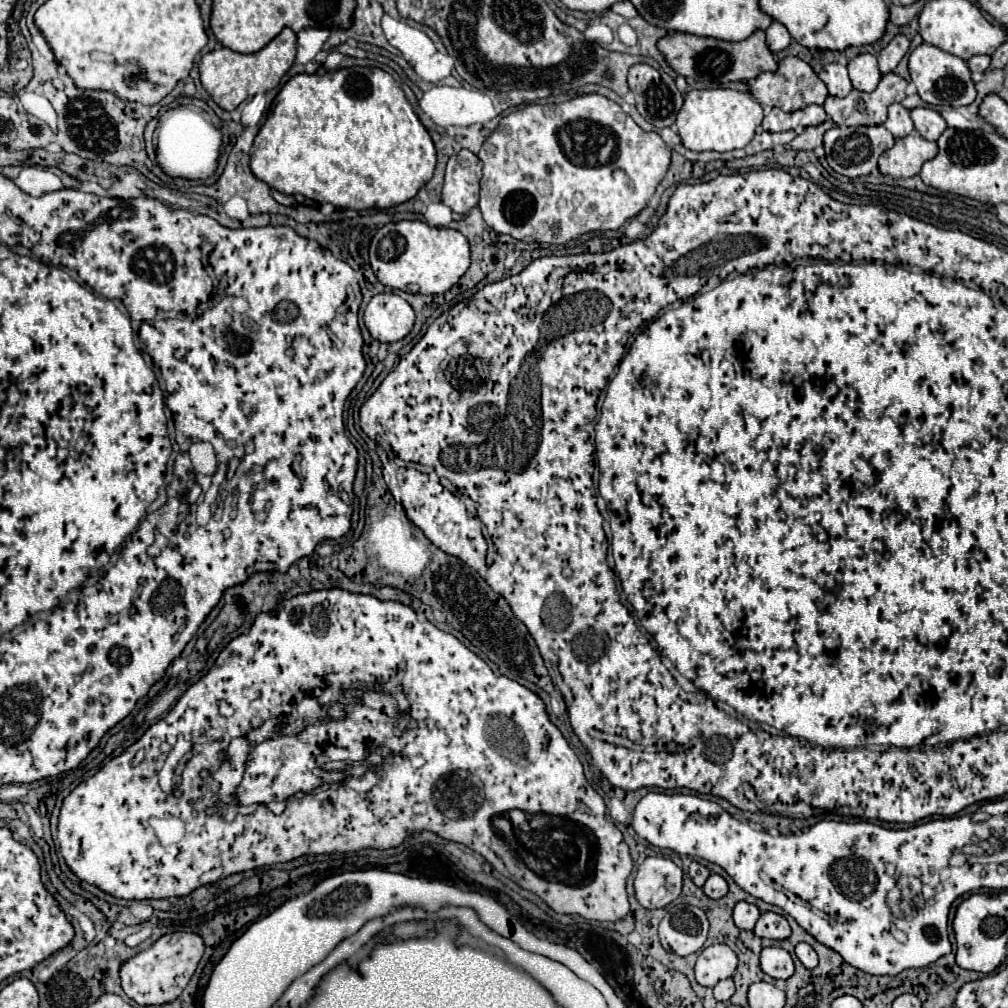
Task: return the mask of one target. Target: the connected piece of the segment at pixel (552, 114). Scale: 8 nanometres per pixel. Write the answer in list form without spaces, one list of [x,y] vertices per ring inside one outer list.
[[[584,94],[578,98],[572,98],[568,102],[553,104],[528,104],[520,110],[510,112],[500,120],[496,130],[484,140],[482,150],[478,152],[478,158],[484,162],[484,176],[480,180],[480,210],[484,222],[494,228],[500,234],[508,234],[522,242],[542,242],[542,244],[566,244],[570,240],[576,240],[578,236],[586,232],[596,230],[618,230],[626,224],[626,220],[640,214],[650,198],[656,192],[656,186],[662,182],[670,168],[670,156],[672,150],[664,144],[664,140],[656,132],[644,132],[616,102],[600,96],[600,94]]]

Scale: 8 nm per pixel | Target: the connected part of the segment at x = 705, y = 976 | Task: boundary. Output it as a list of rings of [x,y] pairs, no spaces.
[[[712,944],[704,948],[696,960],[696,980],[702,986],[716,986],[718,980],[730,978],[738,966],[734,950],[726,944]]]

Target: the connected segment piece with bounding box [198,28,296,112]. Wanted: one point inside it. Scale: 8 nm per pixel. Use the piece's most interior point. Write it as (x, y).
(230, 78)

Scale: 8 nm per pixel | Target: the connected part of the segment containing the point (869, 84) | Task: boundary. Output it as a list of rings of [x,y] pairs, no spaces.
[[[858,54],[848,62],[848,74],[850,82],[856,90],[872,92],[880,82],[880,70],[876,56],[872,54]]]

